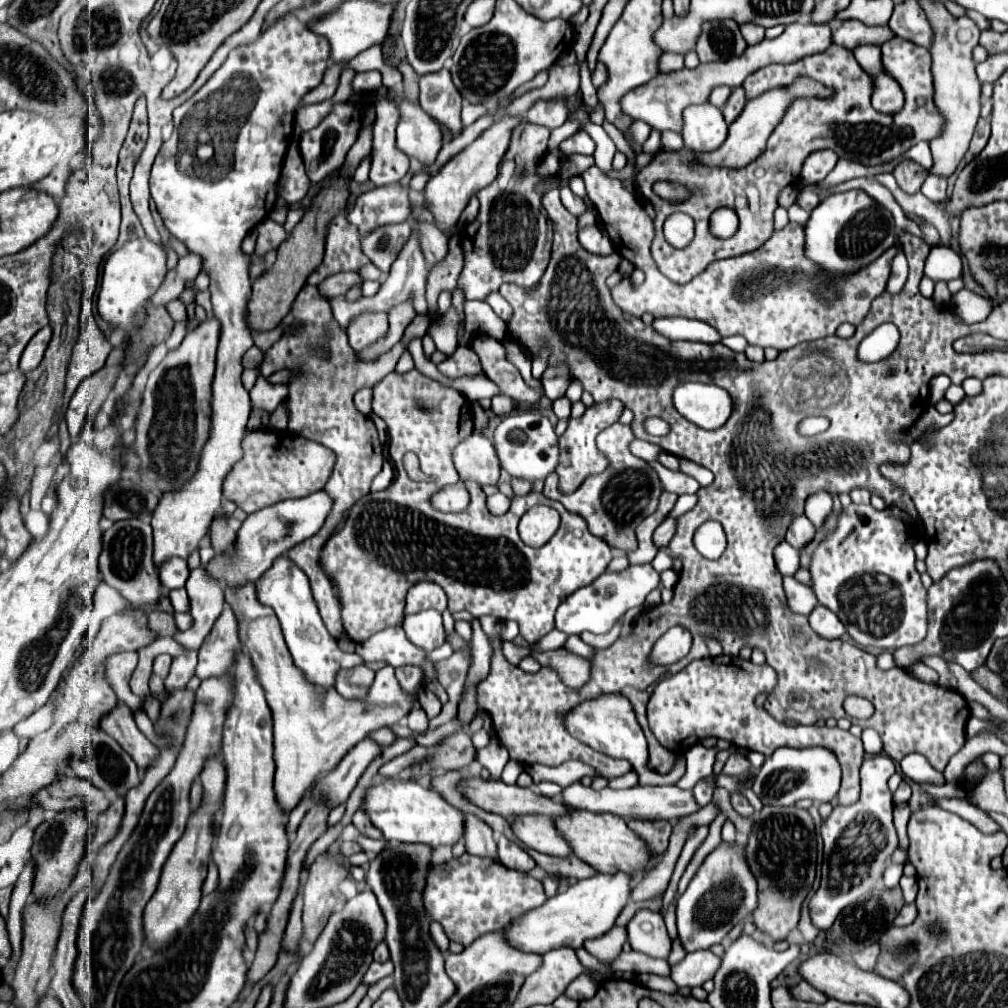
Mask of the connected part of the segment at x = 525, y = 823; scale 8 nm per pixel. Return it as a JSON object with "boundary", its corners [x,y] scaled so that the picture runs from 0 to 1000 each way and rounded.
{"boundary":[[[518,809],[518,813],[508,813],[506,820],[510,828],[526,842],[552,850],[567,848],[563,836],[558,828],[554,828],[550,814],[542,813],[542,809]]]}

